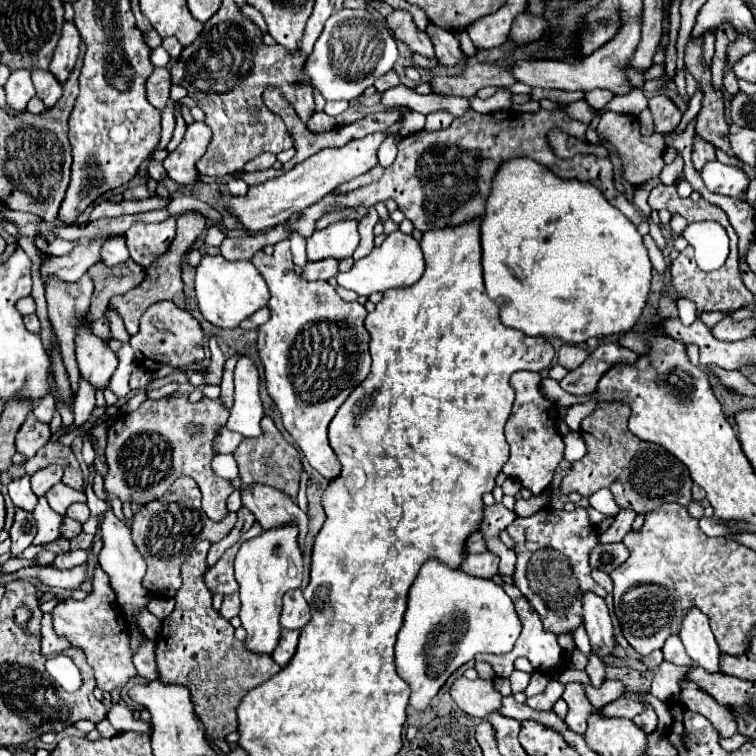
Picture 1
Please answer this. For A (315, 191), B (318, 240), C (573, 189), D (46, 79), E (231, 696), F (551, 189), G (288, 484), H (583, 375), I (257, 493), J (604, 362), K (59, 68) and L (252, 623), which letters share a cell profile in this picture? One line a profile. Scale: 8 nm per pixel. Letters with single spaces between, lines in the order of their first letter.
A
B
C F
D
E
G
H J
I
K
L

